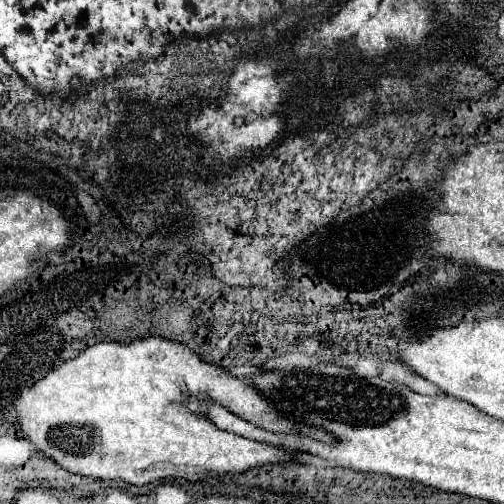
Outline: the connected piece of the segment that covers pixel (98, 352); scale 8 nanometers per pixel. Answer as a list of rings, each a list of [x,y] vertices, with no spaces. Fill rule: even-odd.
[[[161,337],[135,339],[129,345],[95,343],[21,393],[15,407],[25,439],[67,471],[93,479],[121,479],[137,487],[167,477],[201,481],[211,475],[245,473],[263,465],[283,465],[299,455],[221,431],[203,413],[193,413],[185,405],[187,397],[217,403],[265,431],[297,431],[323,443],[335,441],[325,429],[289,421],[251,381],[241,381],[223,367],[203,361],[187,345]]]

